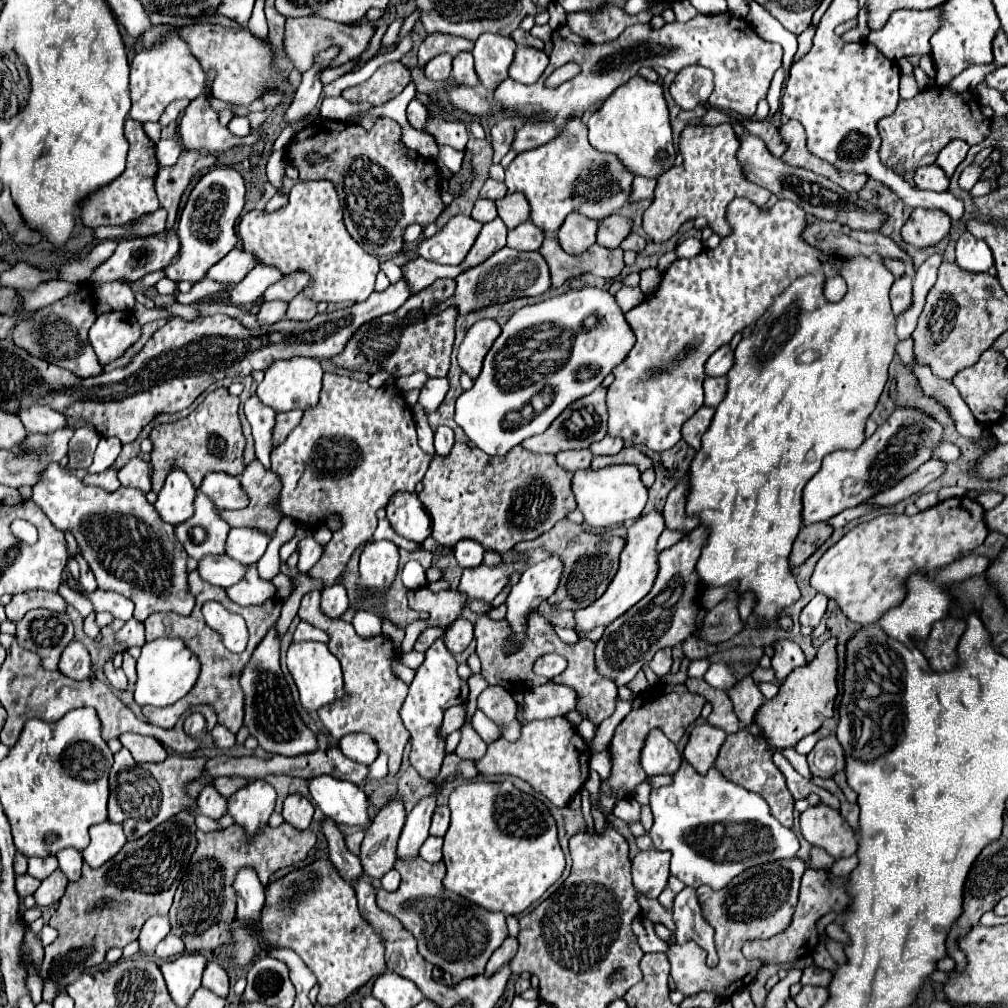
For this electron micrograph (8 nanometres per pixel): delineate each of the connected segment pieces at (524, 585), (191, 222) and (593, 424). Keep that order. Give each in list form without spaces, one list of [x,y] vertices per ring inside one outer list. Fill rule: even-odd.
[[[548,557],[532,567],[528,567],[526,571],[522,571],[520,575],[520,581],[516,585],[512,585],[508,597],[506,597],[506,621],[508,621],[508,627],[510,627],[510,635],[506,637],[502,649],[510,655],[510,653],[516,653],[518,649],[522,649],[522,643],[526,639],[526,625],[528,625],[528,615],[534,613],[538,609],[538,605],[542,601],[546,601],[554,591],[556,591],[556,585],[558,585],[558,579],[560,579],[560,573],[562,573],[562,563],[558,557]]]
[[[216,165],[196,183],[178,221],[176,235],[180,239],[180,251],[174,263],[164,269],[168,279],[198,283],[214,263],[234,249],[238,243],[234,225],[244,209],[244,193],[244,177],[232,167]]]
[[[596,387],[590,395],[586,395],[586,397],[578,399],[578,401],[574,401],[572,405],[568,405],[552,421],[552,425],[544,433],[526,439],[522,443],[522,447],[532,451],[532,453],[552,453],[552,455],[556,455],[556,453],[566,451],[566,449],[586,449],[590,443],[604,439],[606,437],[606,419],[608,419],[604,397],[606,397],[606,389]]]

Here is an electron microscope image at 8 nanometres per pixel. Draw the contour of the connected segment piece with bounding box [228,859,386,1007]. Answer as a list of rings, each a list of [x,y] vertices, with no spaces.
[[[316,859],[304,869],[268,883],[264,891],[266,903],[258,925],[248,927],[240,919],[230,923],[232,951],[228,963],[232,967],[246,967],[268,949],[292,949],[316,975],[320,985],[318,1003],[322,1007],[342,1003],[352,991],[386,971],[382,939],[360,917],[354,889],[344,883],[330,859]]]

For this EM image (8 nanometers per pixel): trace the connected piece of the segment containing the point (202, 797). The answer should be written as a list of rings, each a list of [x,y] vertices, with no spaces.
[[[206,785],[200,795],[198,795],[198,813],[212,817],[212,819],[220,819],[226,813],[226,799],[218,793],[214,793],[214,789],[210,785]]]

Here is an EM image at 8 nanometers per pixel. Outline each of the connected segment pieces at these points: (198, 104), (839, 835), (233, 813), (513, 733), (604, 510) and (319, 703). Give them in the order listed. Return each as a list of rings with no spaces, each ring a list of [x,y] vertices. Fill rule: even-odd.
[[[206,99],[190,101],[180,117],[178,135],[186,151],[198,153],[216,153],[232,149],[234,145],[253,145],[258,142],[250,134],[243,138],[234,137],[218,123],[218,113],[208,105]]]
[[[824,803],[808,807],[800,815],[800,827],[804,839],[810,845],[824,849],[834,859],[850,857],[856,851],[858,843],[856,843],[854,829],[840,815],[840,811]]]
[[[258,779],[250,781],[246,787],[238,789],[228,797],[228,815],[246,833],[246,839],[254,839],[262,825],[268,823],[276,805],[276,789]]]
[[[486,687],[478,695],[478,709],[482,709],[498,727],[502,727],[502,735],[507,740],[518,739],[521,726],[516,719],[517,703],[510,691],[503,687]]]
[[[610,465],[602,469],[576,471],[572,477],[572,493],[584,515],[584,523],[592,527],[608,527],[638,519],[648,499],[648,491],[640,481],[640,471],[634,465]]]
[[[302,641],[302,643],[292,643],[288,647],[286,655],[286,665],[288,671],[294,677],[294,683],[300,693],[300,705],[308,711],[314,713],[324,705],[332,705],[336,701],[344,701],[350,695],[346,695],[344,681],[342,681],[342,669],[338,659],[330,653],[326,643],[314,643],[314,641]]]

